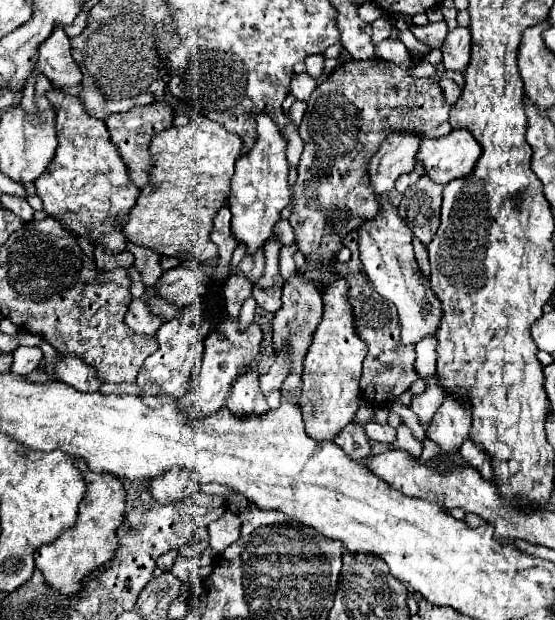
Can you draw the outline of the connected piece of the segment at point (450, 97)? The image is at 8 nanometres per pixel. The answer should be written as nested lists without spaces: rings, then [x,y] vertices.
[[[443,77],[443,79],[439,81],[439,87],[443,89],[443,99],[445,99],[449,105],[455,103],[455,101],[459,99],[459,95],[461,95],[461,87],[459,87],[455,81],[447,79],[447,77]]]

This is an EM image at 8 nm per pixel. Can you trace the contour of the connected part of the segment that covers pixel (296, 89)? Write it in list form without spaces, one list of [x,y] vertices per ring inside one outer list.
[[[307,73],[295,74],[290,84],[290,93],[296,97],[297,100],[308,101],[311,93],[315,89],[313,79]]]

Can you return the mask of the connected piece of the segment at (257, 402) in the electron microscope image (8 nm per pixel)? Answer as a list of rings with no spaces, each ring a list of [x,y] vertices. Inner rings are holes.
[[[249,371],[233,383],[231,395],[227,399],[227,409],[233,411],[233,415],[237,415],[237,417],[263,415],[269,411],[267,401],[257,387],[257,379],[259,379],[259,373]]]

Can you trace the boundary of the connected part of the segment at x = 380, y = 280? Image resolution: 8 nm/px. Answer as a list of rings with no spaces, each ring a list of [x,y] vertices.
[[[381,203],[379,213],[373,219],[367,219],[359,225],[359,253],[361,263],[371,279],[375,291],[389,299],[397,311],[401,321],[401,343],[403,345],[415,345],[417,341],[425,339],[427,335],[435,333],[441,321],[441,303],[435,299],[431,289],[423,287],[423,275],[417,271],[417,263],[413,257],[411,247],[411,229],[405,225],[405,221],[399,217],[397,207],[391,203]]]

